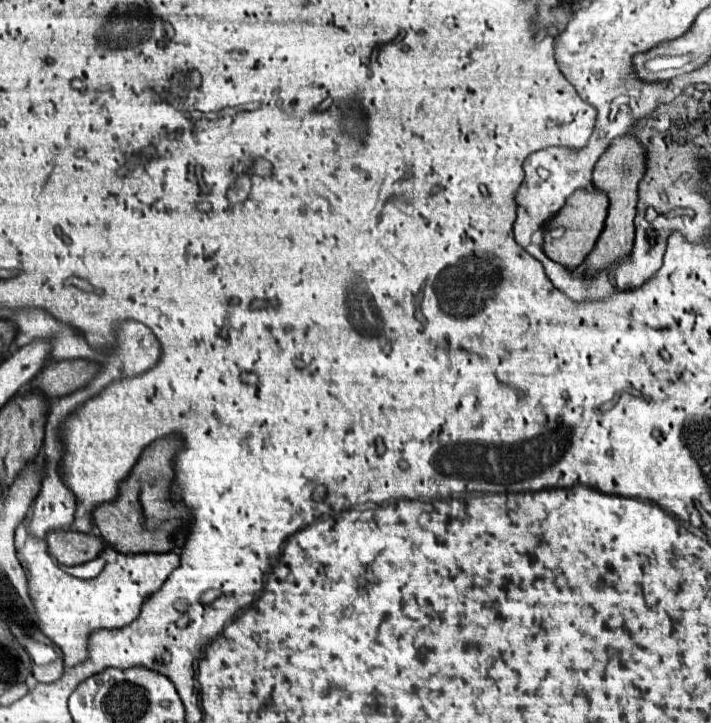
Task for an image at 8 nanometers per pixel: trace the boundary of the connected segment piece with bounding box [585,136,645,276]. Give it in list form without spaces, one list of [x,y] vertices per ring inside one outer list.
[[[633,136],[617,138],[609,150],[599,158],[593,170],[593,186],[609,198],[609,212],[605,220],[605,228],[585,260],[585,274],[595,276],[597,272],[609,268],[615,262],[623,262],[631,256],[631,248],[635,242],[635,204],[637,204],[637,182],[645,174],[645,154],[639,142]]]

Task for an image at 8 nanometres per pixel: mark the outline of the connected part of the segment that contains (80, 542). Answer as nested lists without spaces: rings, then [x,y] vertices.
[[[77,530],[49,532],[47,544],[49,544],[51,556],[57,558],[57,562],[65,564],[65,566],[89,562],[89,560],[97,558],[105,548],[105,542],[99,536],[83,534]]]

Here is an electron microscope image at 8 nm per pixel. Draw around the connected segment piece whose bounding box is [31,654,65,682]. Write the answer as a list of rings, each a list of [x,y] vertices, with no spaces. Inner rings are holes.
[[[59,654],[59,658],[55,662],[51,662],[49,666],[33,666],[31,672],[35,676],[37,682],[55,682],[61,674],[63,674],[65,666],[63,666],[63,658]]]

